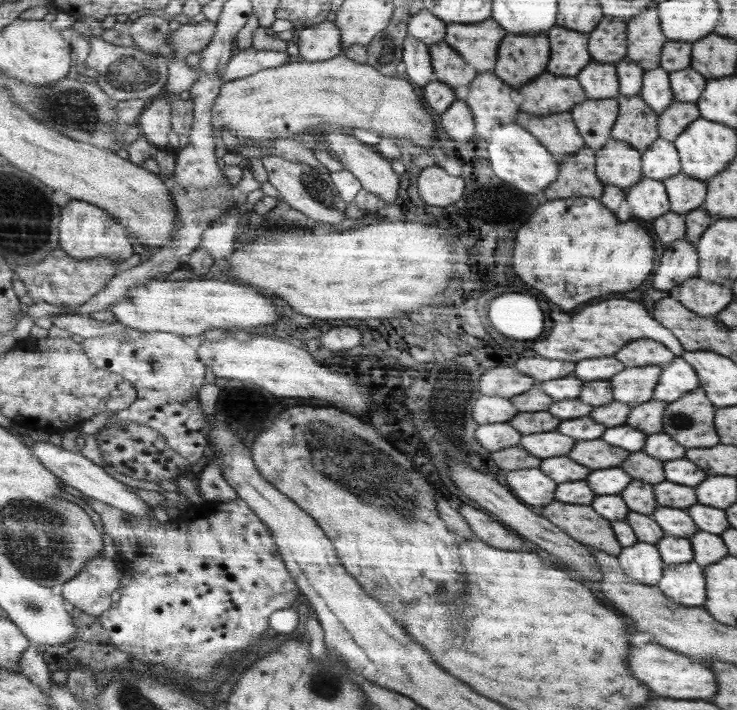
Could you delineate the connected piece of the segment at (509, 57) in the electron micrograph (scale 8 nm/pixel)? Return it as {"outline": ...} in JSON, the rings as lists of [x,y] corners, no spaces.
{"outline":[[[506,31],[498,48],[498,60],[493,73],[519,89],[547,72],[550,60],[550,44],[547,33],[514,34]]]}

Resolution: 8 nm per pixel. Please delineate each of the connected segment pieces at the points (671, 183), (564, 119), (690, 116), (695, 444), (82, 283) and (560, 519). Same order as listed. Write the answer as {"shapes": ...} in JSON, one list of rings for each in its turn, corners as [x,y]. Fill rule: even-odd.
{"shapes":[[[[680,172],[663,181],[667,195],[670,197],[670,208],[676,214],[687,213],[702,207],[707,198],[707,182],[692,179]]],[[[521,110],[516,123],[523,126],[524,129],[528,129],[533,136],[538,138],[548,149],[551,149],[560,163],[564,163],[568,156],[587,147],[569,112],[560,115],[532,117],[523,114]]],[[[675,101],[669,108],[666,108],[665,112],[656,113],[656,116],[659,121],[659,126],[656,126],[656,130],[658,130],[656,141],[663,139],[673,144],[689,124],[698,121],[702,114],[699,113],[698,105],[694,103]]],[[[703,388],[687,392],[683,398],[667,403],[664,411],[664,434],[684,448],[710,448],[718,444],[714,430],[716,407]],[[712,434],[712,438],[708,438]]],[[[60,248],[38,264],[17,265],[17,272],[28,287],[28,294],[31,297],[50,302],[60,308],[68,306],[75,312],[108,287],[108,283],[118,275],[116,273],[118,263],[106,256],[92,258],[92,260],[80,260]]],[[[552,502],[540,508],[540,516],[547,517],[552,524],[559,525],[568,536],[583,545],[600,549],[618,556],[623,545],[615,536],[612,521],[600,516],[588,505]]]]}

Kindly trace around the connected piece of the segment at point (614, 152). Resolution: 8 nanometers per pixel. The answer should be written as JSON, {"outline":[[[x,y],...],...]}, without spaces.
{"outline":[[[612,139],[608,148],[596,151],[596,172],[604,184],[620,186],[627,190],[643,180],[642,154],[631,144]]]}

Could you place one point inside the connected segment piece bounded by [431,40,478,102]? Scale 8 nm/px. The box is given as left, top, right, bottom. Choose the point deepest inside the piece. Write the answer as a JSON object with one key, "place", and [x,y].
{"place":[451,68]}

